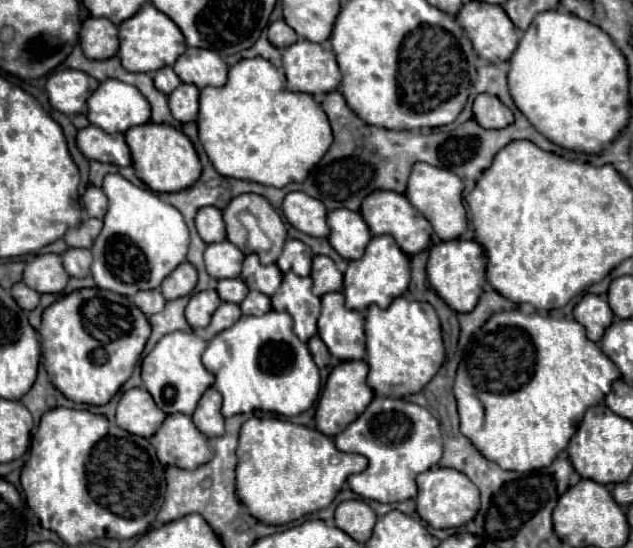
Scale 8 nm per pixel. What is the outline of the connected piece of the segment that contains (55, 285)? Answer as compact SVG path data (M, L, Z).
M36 255L24 269L24 283L38 293L60 293L68 283L60 255Z

